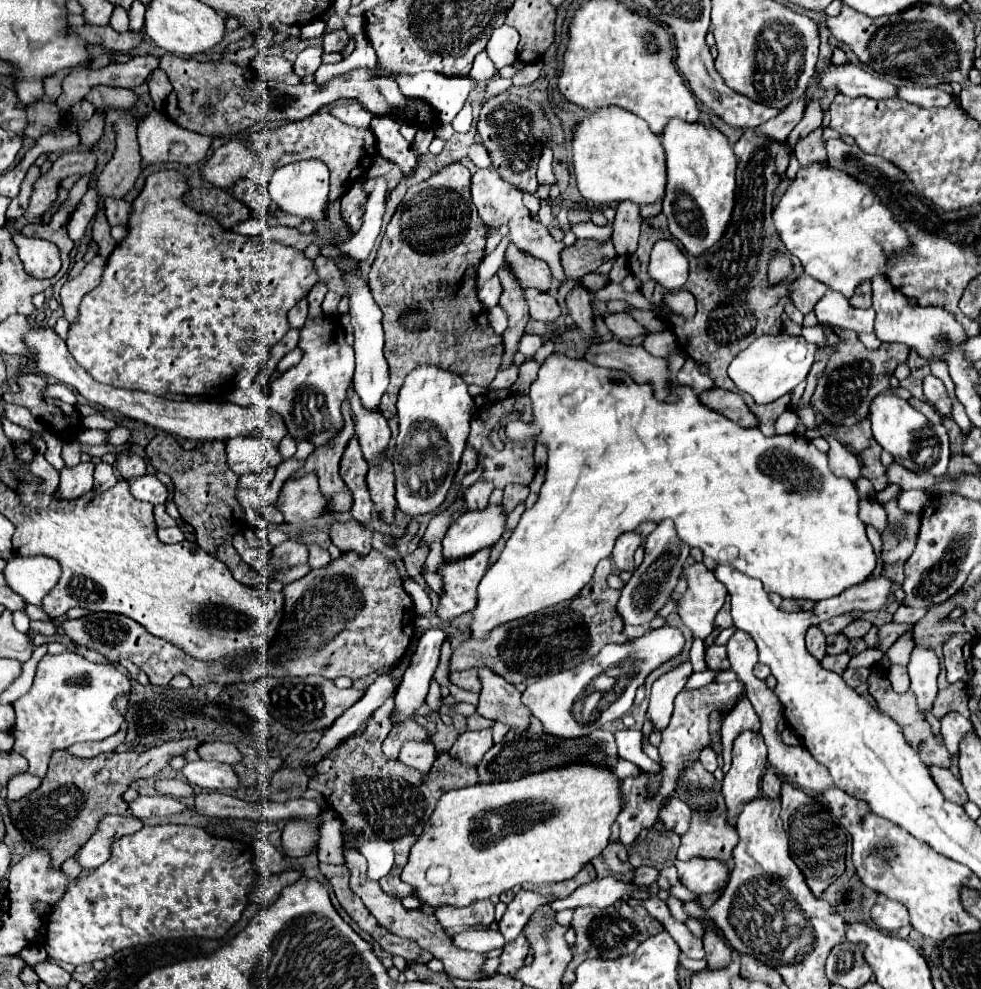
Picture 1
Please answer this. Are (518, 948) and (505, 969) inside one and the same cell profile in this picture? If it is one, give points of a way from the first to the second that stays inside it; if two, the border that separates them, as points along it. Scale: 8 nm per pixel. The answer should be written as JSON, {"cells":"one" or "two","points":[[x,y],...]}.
{"cells":"one","points":[[513,959]]}

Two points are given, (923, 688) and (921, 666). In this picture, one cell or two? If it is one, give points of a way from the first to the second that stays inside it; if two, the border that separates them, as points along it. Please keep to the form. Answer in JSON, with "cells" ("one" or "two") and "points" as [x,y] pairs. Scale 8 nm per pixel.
{"cells":"one","points":[[927,678]]}

